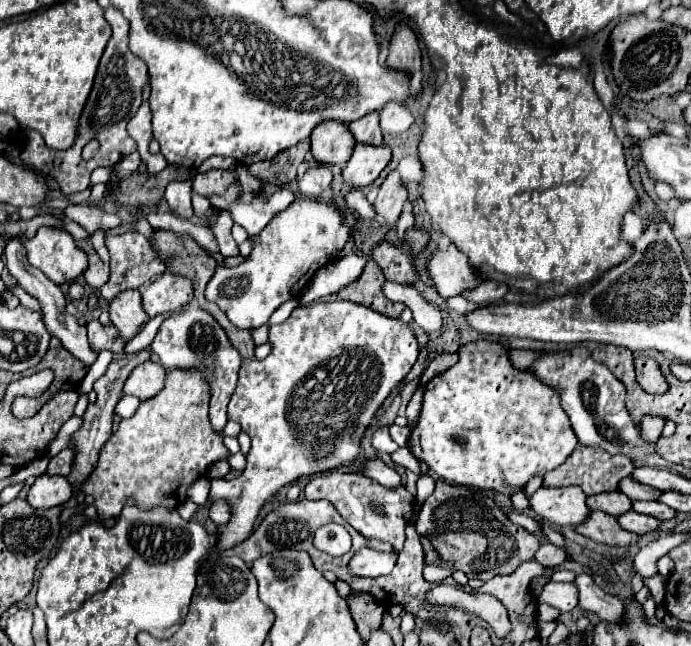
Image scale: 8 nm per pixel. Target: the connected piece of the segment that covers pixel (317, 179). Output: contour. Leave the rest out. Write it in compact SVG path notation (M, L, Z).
M313 166L299 180L299 192L305 198L319 198L331 186L331 170L329 166Z

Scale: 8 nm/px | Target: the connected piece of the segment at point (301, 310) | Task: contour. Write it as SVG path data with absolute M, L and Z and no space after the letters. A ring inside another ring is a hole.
M343 300L297 306L283 324L269 328L269 344L271 352L265 360L251 358L241 362L237 390L229 402L229 420L239 422L241 428L249 434L251 450L245 456L247 466L241 476L235 480L211 480L209 500L215 502L225 498L235 504L231 524L225 524L217 530L219 548L215 548L213 554L219 554L231 548L235 542L245 540L251 534L265 500L277 494L285 484L291 484L301 476L353 464L361 450L363 432L375 416L377 408L407 376L419 356L419 344L409 324Z

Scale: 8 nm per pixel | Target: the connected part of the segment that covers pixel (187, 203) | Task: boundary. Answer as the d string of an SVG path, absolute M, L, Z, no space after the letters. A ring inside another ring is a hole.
M171 182L165 190L165 200L169 204L169 210L181 218L193 218L193 206L191 206L191 182Z

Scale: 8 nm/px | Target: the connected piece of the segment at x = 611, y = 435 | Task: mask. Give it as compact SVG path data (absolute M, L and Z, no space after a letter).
M583 346L565 352L543 352L527 372L535 374L543 384L551 384L559 392L561 406L567 412L571 426L583 446L599 446L611 454L625 454L631 460L639 460L645 454L655 452L655 444L645 444L637 434L631 416L625 410L625 388L615 380L607 366L595 362L591 352Z

